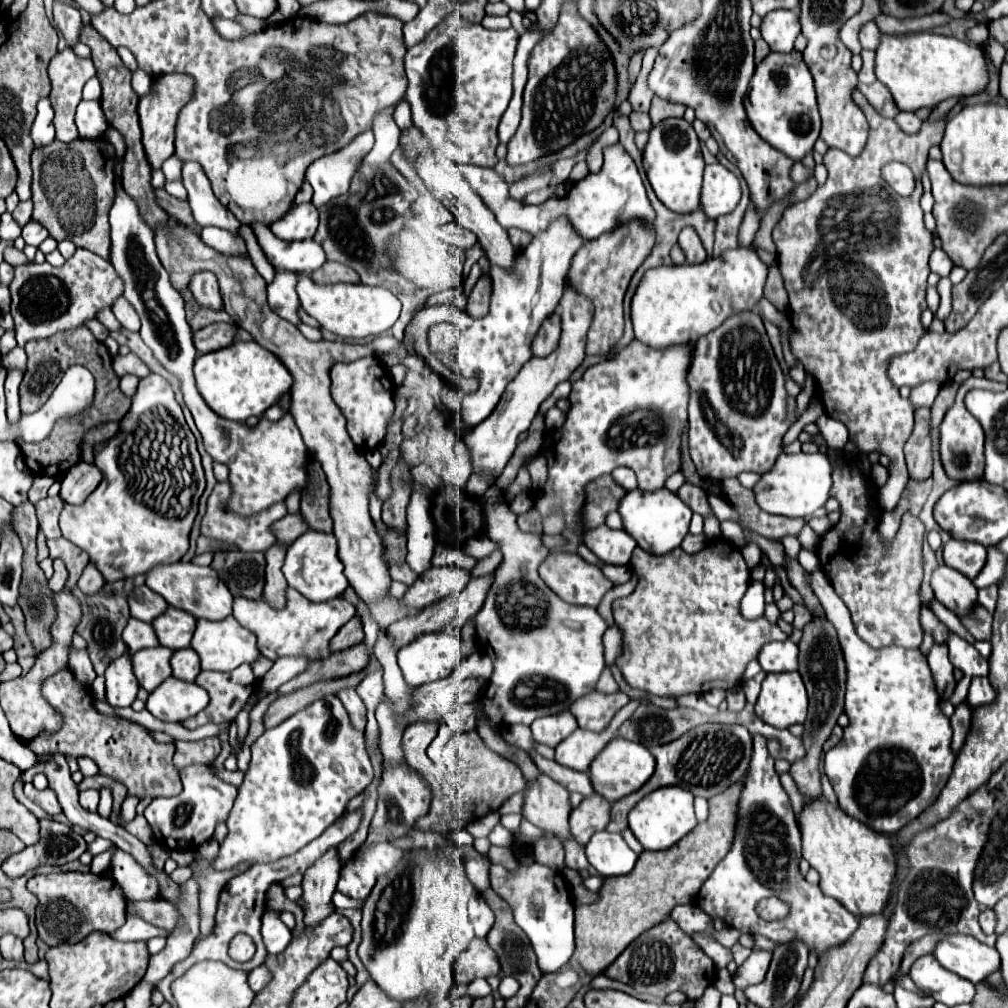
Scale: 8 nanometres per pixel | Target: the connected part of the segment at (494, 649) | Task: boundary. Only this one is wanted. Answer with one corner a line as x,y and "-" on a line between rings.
490,487
482,495
482,503
486,505
484,533
498,543
504,555
504,561
494,571
488,597
474,617
478,647
492,657
494,673
480,703
462,705
460,713
442,719
438,737
428,747
432,761
438,759
438,747
442,747
452,733
472,731
476,727
476,715
480,711
486,713
494,727
500,723
530,725
536,717
568,711
576,699
596,689
604,671
602,635
608,623
594,607
570,605
544,585
538,575
538,565
548,555
548,549
542,545
538,533
520,531
516,515
508,509
498,487

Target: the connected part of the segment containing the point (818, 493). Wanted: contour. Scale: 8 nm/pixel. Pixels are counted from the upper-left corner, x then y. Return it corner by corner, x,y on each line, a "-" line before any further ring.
780,453
774,469
762,475
760,481
754,485
758,505
772,515
786,515
786,517
810,517
816,509
824,507
830,499
832,489
832,463
824,453
798,453
788,455

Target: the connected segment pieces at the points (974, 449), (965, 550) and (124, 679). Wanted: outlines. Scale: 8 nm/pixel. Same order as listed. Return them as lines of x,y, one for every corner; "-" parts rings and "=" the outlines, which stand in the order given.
970,377
966,379
956,395
954,405
946,411
942,423
940,423
940,459
942,459
942,467
946,471
948,477
958,479
958,481
970,481
970,479
980,479
984,473
984,431
980,427
980,423
966,411
964,407
964,395
970,389
988,389
988,391
1004,391
1006,383
998,383
998,381
990,381
986,377
976,379
=
950,539
950,543
944,545
944,563
972,579
986,563
986,547
974,541
=
122,655
106,669
106,699
112,707
130,707
138,693
130,657

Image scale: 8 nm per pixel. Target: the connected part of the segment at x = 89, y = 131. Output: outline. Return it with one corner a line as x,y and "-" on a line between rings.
82,101
76,111
76,127
80,139
100,139
108,129
108,121
102,113
100,101

